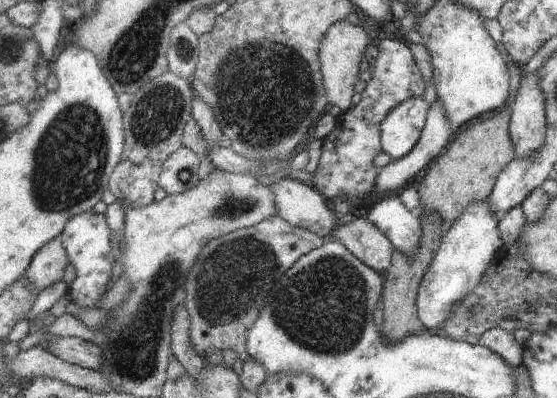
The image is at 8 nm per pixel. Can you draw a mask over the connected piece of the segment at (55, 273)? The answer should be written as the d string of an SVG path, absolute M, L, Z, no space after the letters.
M63 237L50 240L36 254L26 276L37 287L46 289L64 279L66 267L70 265L71 257L67 252Z

